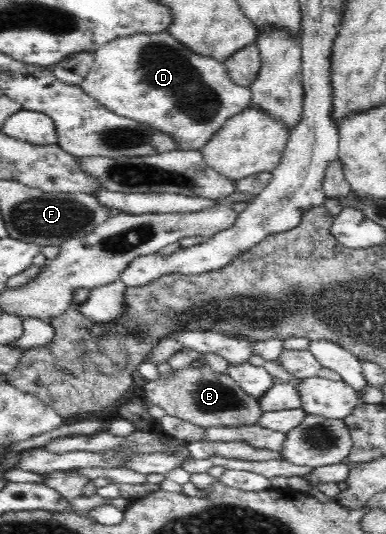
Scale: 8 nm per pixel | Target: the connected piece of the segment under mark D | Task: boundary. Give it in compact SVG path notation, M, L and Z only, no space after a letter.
M169 31L155 34L135 33L115 38L114 41L99 47L94 55L94 66L81 82L83 90L115 114L171 135L178 145L178 150L202 150L223 124L252 102L250 87L235 84L222 62L191 51Z

